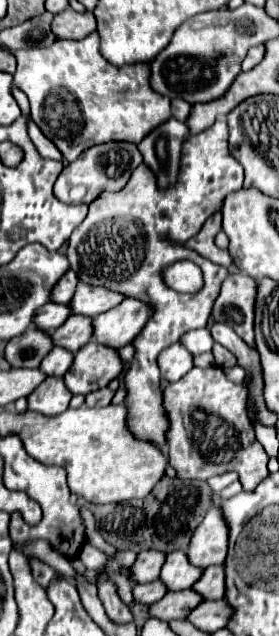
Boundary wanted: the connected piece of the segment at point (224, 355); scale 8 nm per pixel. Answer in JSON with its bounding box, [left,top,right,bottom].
[213,344,237,364]

